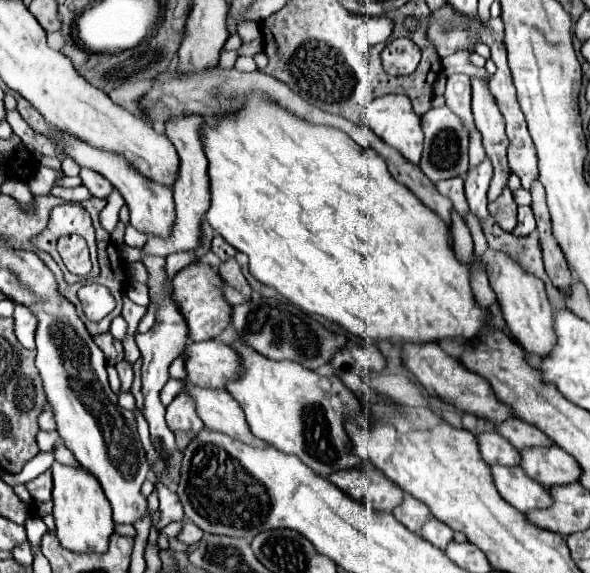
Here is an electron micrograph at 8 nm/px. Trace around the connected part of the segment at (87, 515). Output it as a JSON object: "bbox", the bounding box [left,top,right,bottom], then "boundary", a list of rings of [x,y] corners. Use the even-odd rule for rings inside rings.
{"bbox":[52,462,114,554],"boundary":[[[60,462],[52,464],[52,476],[54,476],[54,520],[56,520],[56,536],[60,540],[60,546],[76,552],[76,554],[102,554],[108,550],[108,540],[114,532],[112,522],[112,510],[110,502],[106,500],[102,486],[90,472],[84,468],[70,468]]]}

